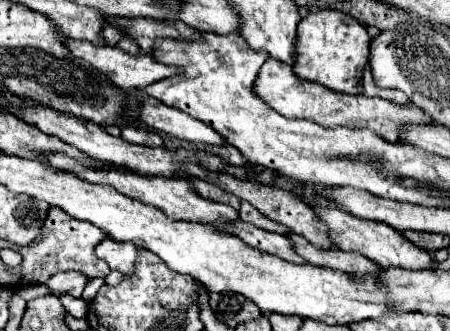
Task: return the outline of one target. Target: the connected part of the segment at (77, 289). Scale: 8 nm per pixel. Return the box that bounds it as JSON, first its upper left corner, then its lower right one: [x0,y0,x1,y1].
[46,271,88,299]

